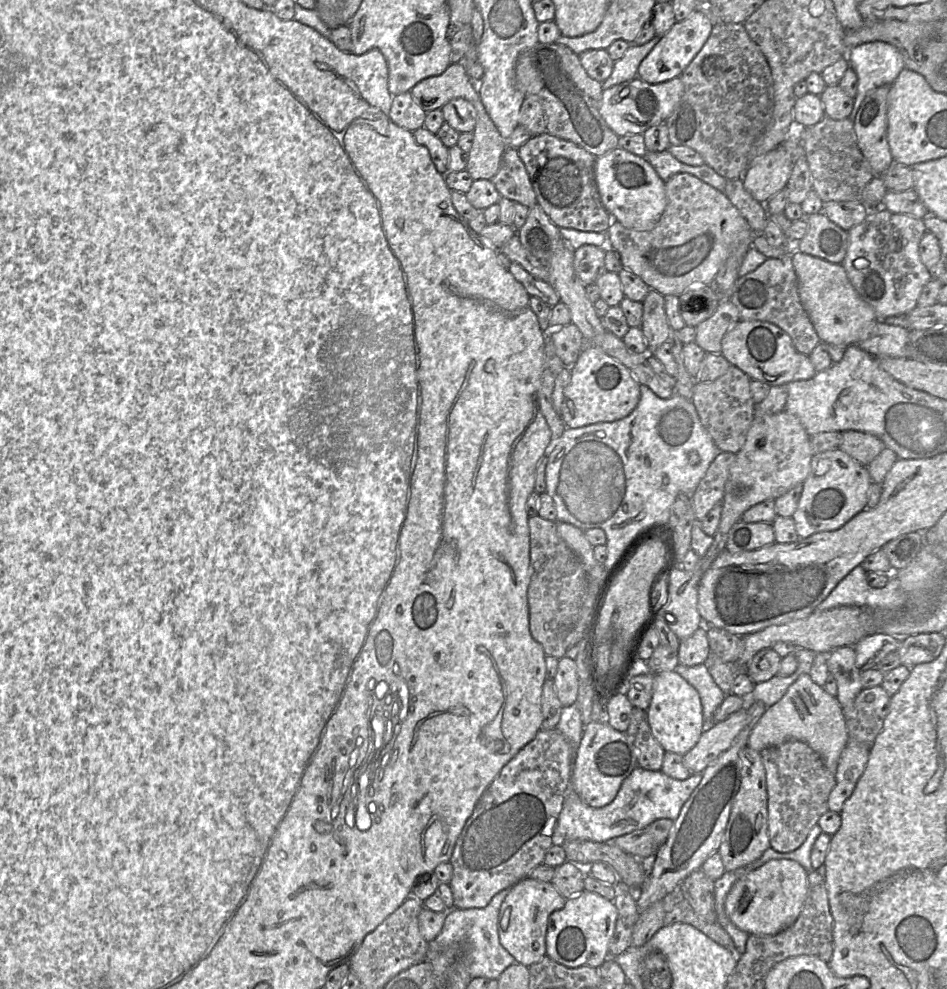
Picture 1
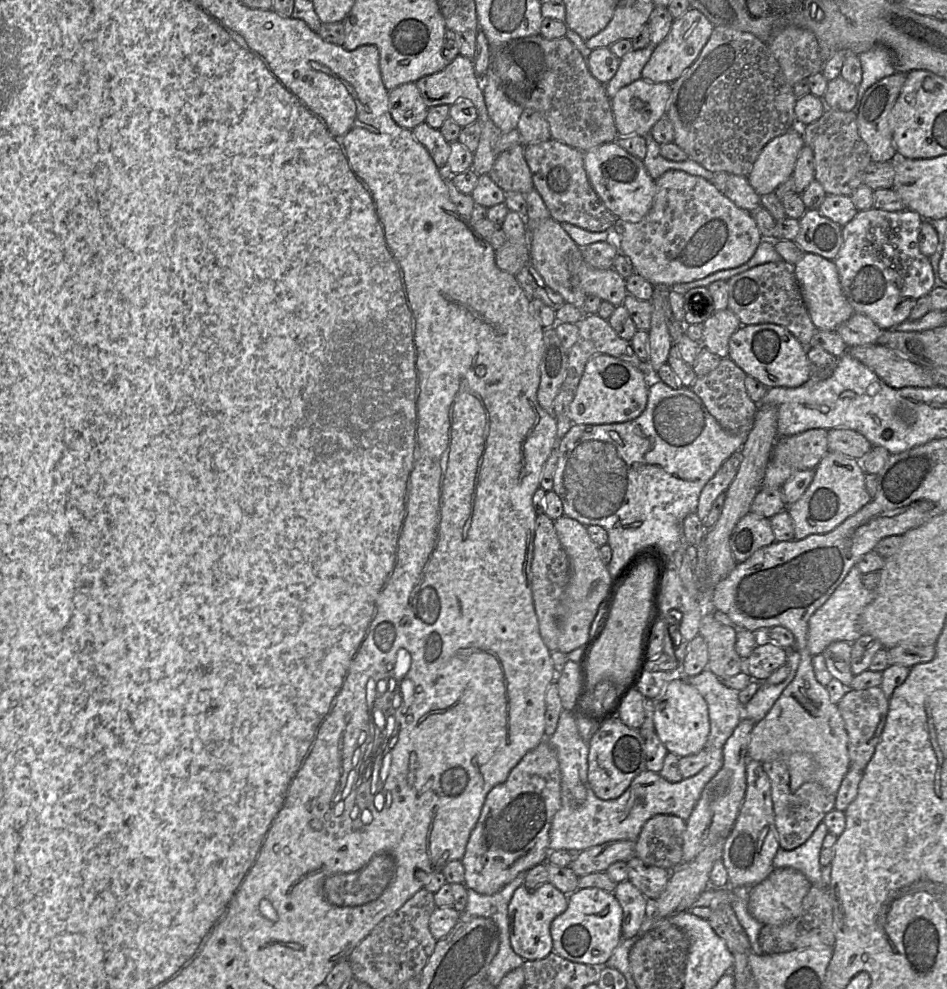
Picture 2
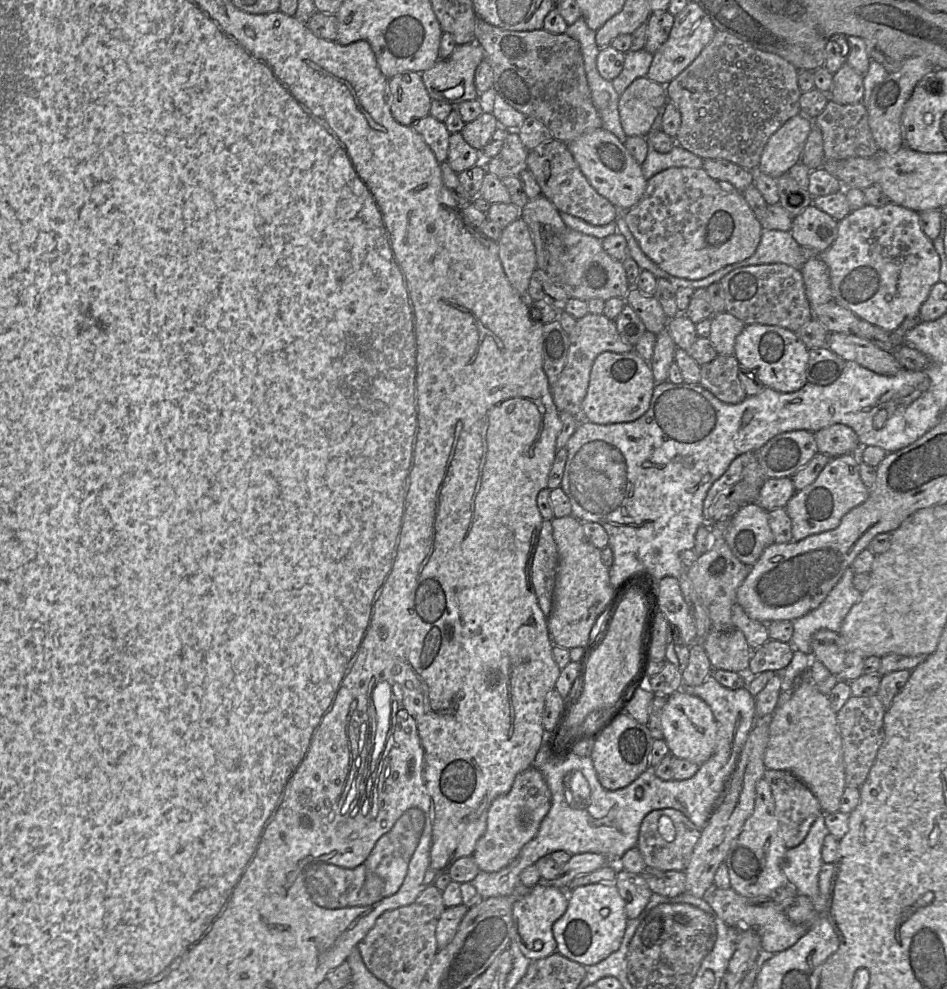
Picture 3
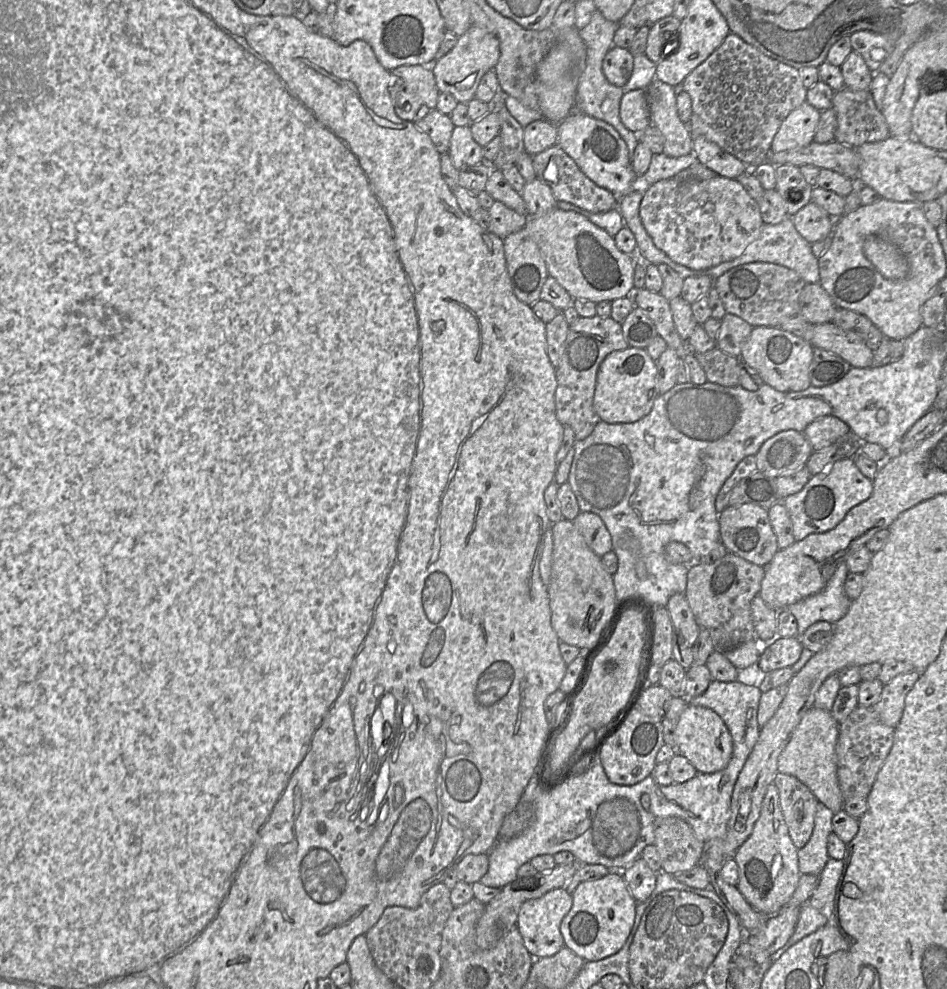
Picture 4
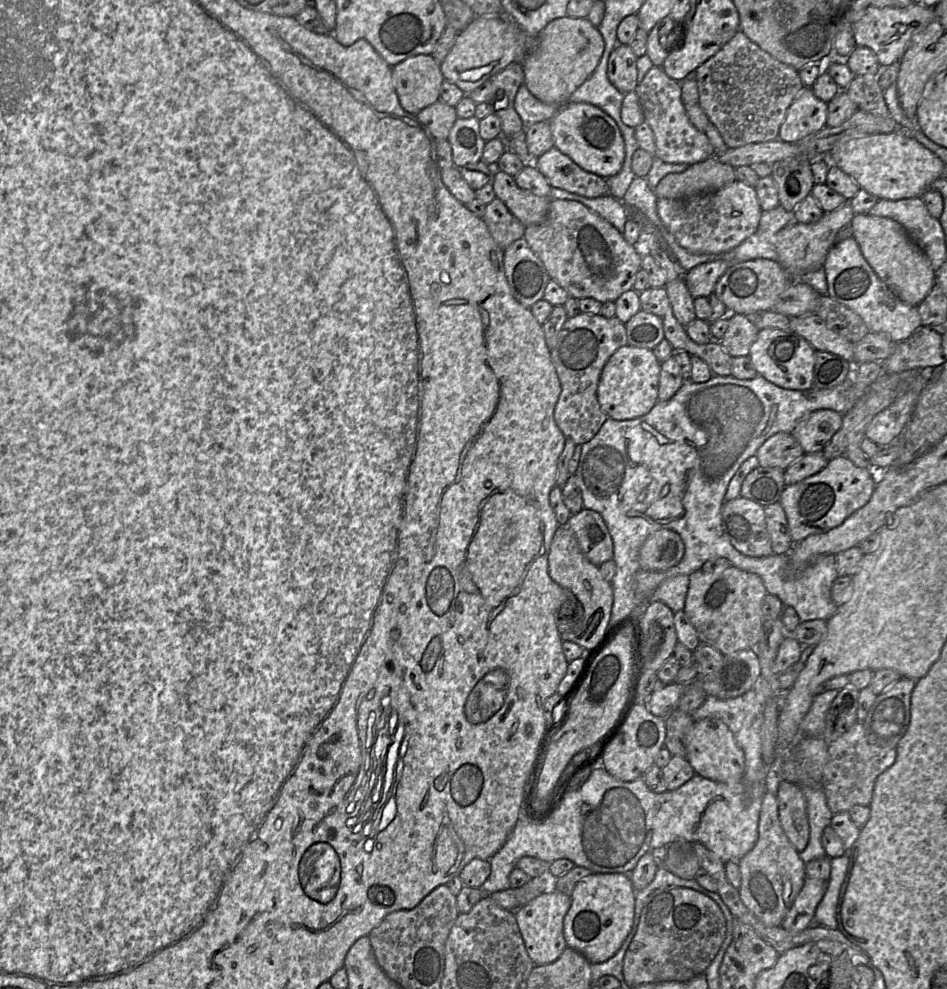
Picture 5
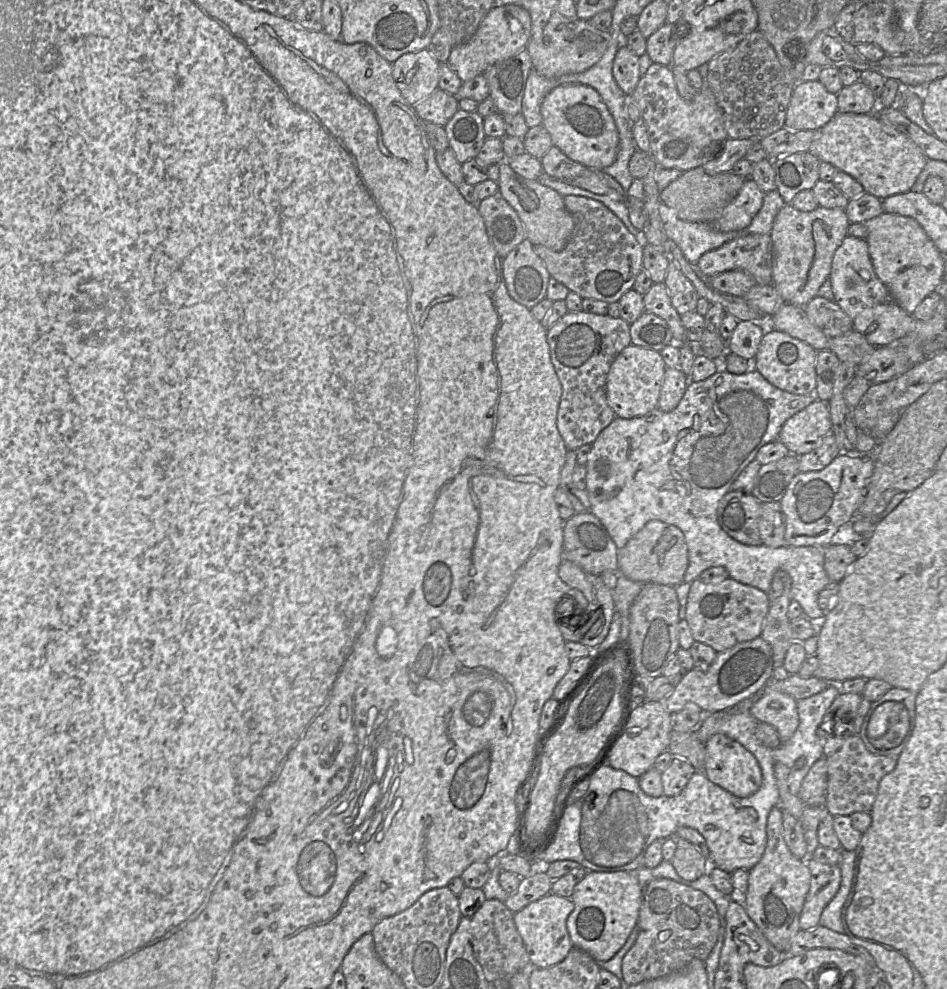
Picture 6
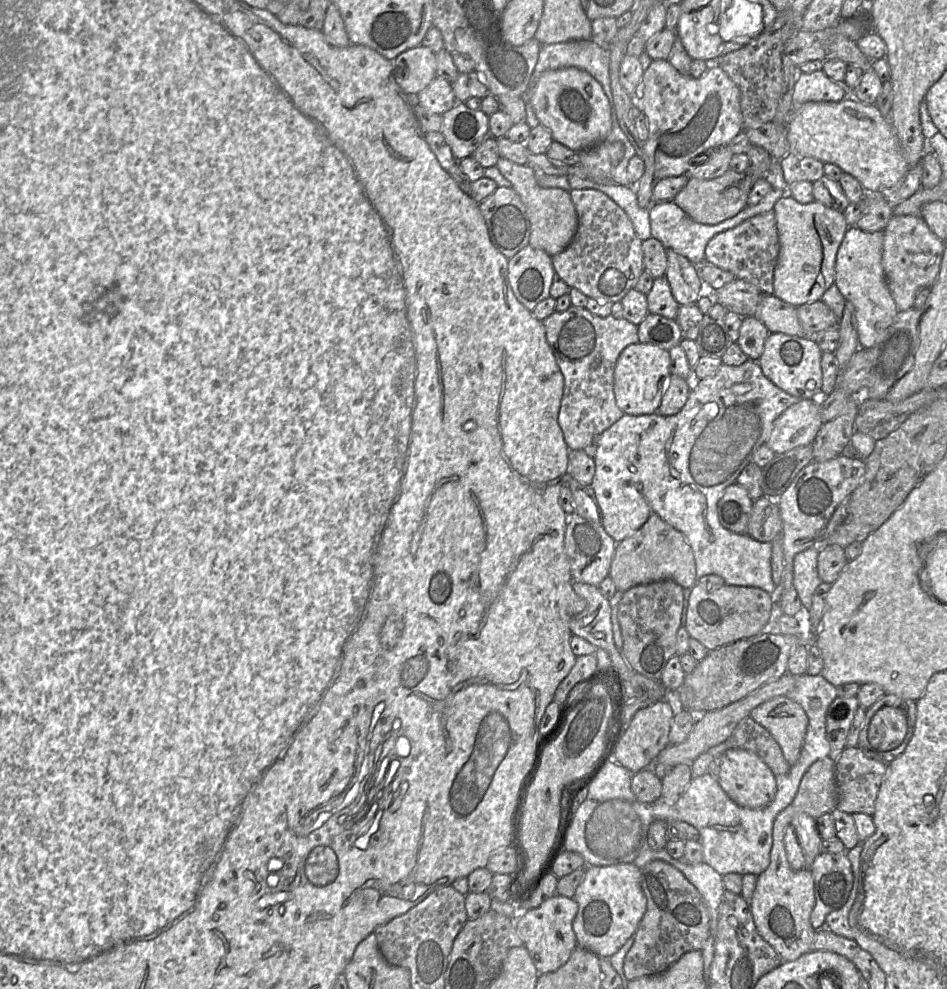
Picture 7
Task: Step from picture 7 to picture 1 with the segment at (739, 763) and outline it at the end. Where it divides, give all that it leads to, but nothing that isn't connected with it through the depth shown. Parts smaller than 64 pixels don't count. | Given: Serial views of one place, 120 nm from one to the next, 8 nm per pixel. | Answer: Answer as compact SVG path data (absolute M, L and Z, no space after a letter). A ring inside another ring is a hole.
M675 671L654 674L653 695L646 710L652 734L666 752L685 756L705 731L702 705L696 689Z

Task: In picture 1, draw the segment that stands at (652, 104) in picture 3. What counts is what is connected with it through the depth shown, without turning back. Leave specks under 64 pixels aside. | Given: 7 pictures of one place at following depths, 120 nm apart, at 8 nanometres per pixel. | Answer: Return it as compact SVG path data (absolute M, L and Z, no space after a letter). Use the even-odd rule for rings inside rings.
M637 77L603 90L599 112L618 137L643 135L650 127L665 123L679 104L683 93L684 85L680 77L659 84L649 84Z

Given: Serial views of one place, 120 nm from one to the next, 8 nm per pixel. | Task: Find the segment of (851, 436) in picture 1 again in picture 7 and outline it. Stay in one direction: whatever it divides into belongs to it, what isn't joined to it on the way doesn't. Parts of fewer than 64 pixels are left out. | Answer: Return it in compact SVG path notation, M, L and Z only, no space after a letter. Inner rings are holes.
M820 399L800 400L775 421L766 444L775 454L811 445L823 424Z

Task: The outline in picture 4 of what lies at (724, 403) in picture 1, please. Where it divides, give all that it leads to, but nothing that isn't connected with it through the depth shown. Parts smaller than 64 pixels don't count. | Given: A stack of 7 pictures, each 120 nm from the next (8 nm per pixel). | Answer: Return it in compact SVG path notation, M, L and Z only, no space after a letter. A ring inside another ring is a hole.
M717 347L694 355L705 371L708 382L725 387L739 385L739 357L731 356Z

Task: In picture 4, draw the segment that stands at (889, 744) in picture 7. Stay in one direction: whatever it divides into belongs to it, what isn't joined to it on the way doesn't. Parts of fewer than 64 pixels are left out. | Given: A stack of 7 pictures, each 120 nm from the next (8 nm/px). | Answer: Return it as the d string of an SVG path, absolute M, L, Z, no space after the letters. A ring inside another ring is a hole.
M916 670L905 672L883 686L878 702L871 706L883 724L894 729L898 726L903 715L906 695L919 676L920 673Z

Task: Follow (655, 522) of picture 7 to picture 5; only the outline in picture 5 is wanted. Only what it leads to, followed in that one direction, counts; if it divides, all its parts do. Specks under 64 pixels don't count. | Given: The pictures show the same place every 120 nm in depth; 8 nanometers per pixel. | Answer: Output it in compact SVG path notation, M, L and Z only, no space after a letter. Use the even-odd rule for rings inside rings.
M660 529L650 534L639 551L643 571L665 571L677 565L685 553L684 543L678 533Z

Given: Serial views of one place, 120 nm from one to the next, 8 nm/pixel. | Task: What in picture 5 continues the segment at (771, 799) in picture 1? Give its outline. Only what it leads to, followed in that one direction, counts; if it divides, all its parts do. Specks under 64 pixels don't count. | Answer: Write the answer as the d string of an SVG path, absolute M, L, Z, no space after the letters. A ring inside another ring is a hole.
M783 779L778 786L777 799L783 831L795 849L801 852L810 836L807 803L802 788Z

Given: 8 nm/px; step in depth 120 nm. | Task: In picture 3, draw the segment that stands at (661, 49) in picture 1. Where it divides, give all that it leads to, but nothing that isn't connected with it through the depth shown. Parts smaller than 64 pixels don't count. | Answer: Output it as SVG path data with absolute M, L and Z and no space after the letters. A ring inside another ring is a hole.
M689 1L682 12L677 14L667 41L653 55L646 75L648 79L663 86L676 78L712 41L716 29L708 15L694 2Z

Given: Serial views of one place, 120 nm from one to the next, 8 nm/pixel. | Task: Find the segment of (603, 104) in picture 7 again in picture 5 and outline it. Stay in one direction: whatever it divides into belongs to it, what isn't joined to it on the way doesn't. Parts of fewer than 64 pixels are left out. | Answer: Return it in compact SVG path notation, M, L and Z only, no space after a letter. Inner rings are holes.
M567 103L549 124L554 147L583 170L602 178L619 173L625 157L624 140L616 122L604 111L588 103Z

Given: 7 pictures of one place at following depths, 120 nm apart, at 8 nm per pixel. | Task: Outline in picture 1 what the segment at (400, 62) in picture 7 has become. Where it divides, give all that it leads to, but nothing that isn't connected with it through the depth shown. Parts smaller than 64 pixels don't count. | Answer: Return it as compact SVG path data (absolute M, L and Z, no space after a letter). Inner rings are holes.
M410 91L392 97L390 118L399 127L413 133L424 127L426 114L416 103Z

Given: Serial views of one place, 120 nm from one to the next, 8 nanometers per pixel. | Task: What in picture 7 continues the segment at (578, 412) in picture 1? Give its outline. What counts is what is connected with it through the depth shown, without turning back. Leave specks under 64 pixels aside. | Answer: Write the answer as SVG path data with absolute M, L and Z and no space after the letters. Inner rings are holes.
M641 342L627 346L620 353L614 369L614 396L617 406L627 415L657 413L671 375L668 350Z

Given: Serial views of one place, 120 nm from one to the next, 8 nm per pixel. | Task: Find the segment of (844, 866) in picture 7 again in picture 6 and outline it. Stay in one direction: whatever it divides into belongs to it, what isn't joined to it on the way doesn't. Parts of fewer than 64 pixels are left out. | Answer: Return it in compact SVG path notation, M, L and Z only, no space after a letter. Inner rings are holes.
M806 858L810 870L810 888L799 918L801 930L814 929L819 925L821 913L839 890L841 870L839 866L820 863Z

